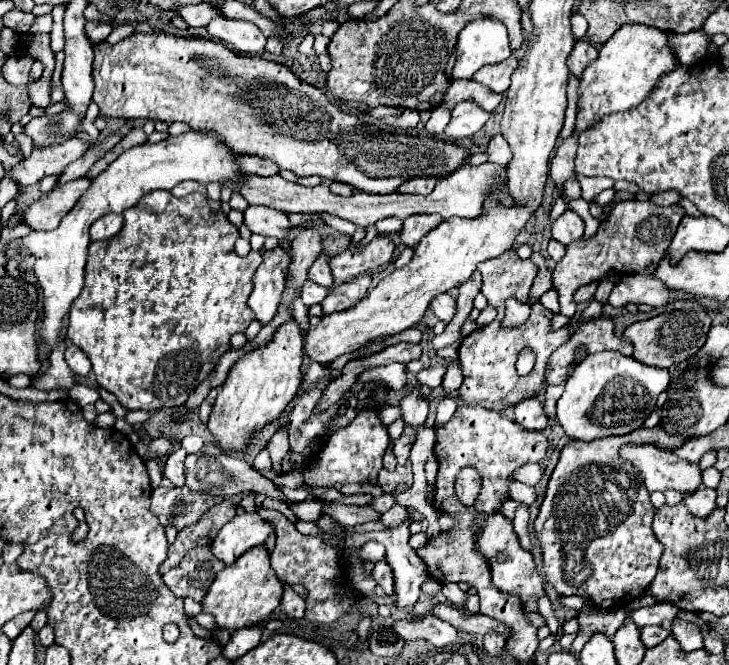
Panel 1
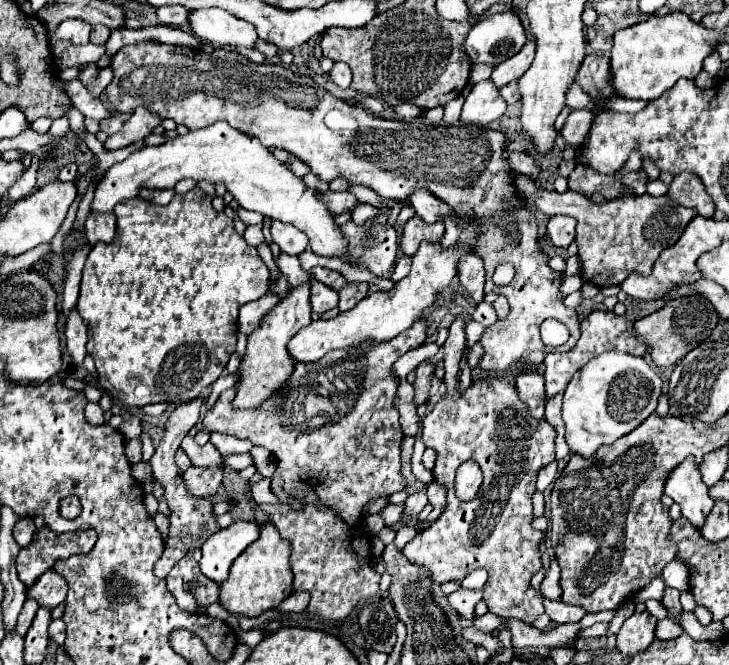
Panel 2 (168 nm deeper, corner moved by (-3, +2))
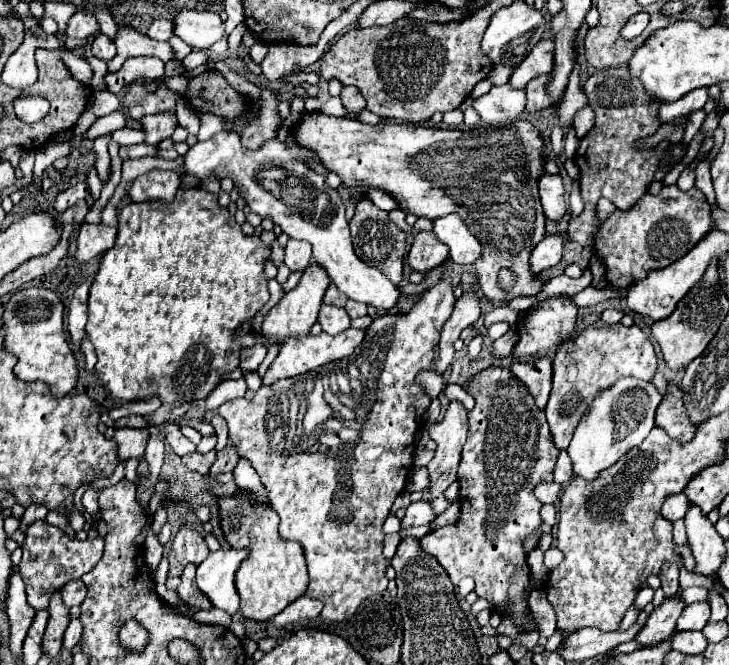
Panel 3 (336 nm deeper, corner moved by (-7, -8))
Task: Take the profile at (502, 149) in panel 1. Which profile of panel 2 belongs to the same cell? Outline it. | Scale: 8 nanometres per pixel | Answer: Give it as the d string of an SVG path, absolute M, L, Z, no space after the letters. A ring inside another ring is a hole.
M512 152L510 154L510 164L516 172L528 176L530 180L538 180L538 176L542 172L540 164L530 154L524 154L524 152Z

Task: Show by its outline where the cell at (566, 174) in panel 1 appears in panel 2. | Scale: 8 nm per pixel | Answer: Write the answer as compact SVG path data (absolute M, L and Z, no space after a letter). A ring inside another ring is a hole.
M580 108L580 110L572 110L560 130L564 142L570 142L574 148L578 148L586 134L588 134L588 128L592 126L592 120L594 120L594 114L592 110L588 108Z

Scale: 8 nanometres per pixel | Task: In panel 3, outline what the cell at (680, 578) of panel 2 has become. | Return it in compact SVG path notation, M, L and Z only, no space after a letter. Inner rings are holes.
M684 588L680 592L680 596L682 596L682 602L692 604L696 600L706 600L708 598L708 590L706 588Z

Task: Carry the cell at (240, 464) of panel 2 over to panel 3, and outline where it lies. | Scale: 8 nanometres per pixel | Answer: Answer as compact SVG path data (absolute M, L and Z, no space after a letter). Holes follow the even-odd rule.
M213 449L212 452L208 452L208 454L194 452L194 454L190 454L190 456L184 456L184 458L182 458L182 464L188 466L190 470L196 470L196 472L200 472L200 474L206 474L206 472L210 470L210 466L214 464L214 460L216 460L215 449Z

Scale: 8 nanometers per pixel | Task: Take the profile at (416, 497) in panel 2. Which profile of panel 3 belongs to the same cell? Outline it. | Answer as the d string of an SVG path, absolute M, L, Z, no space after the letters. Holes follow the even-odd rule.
M452 402L446 410L444 420L428 426L430 438L438 444L434 458L428 462L428 472L430 472L428 496L430 498L444 494L444 490L452 482L456 482L460 452L468 432L466 414L468 412L460 402Z

